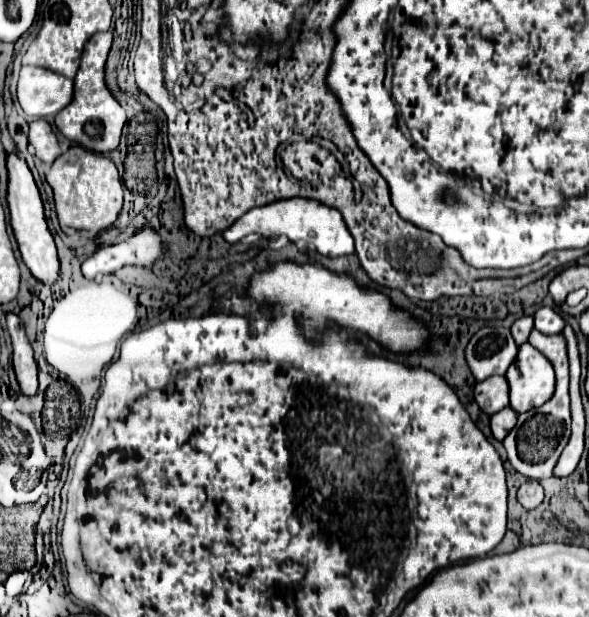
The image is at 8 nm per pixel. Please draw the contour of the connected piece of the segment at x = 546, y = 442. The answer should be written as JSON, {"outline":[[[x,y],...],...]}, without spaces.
{"outline":[[[537,329],[531,331],[529,343],[539,349],[553,365],[555,375],[557,375],[557,387],[555,395],[541,407],[521,413],[515,429],[503,439],[503,445],[507,449],[509,463],[519,471],[521,475],[529,479],[543,479],[543,477],[553,477],[553,465],[559,461],[559,455],[563,447],[567,445],[571,437],[571,411],[569,411],[569,365],[567,365],[567,343],[561,333],[557,335],[545,335],[539,333]]]}

